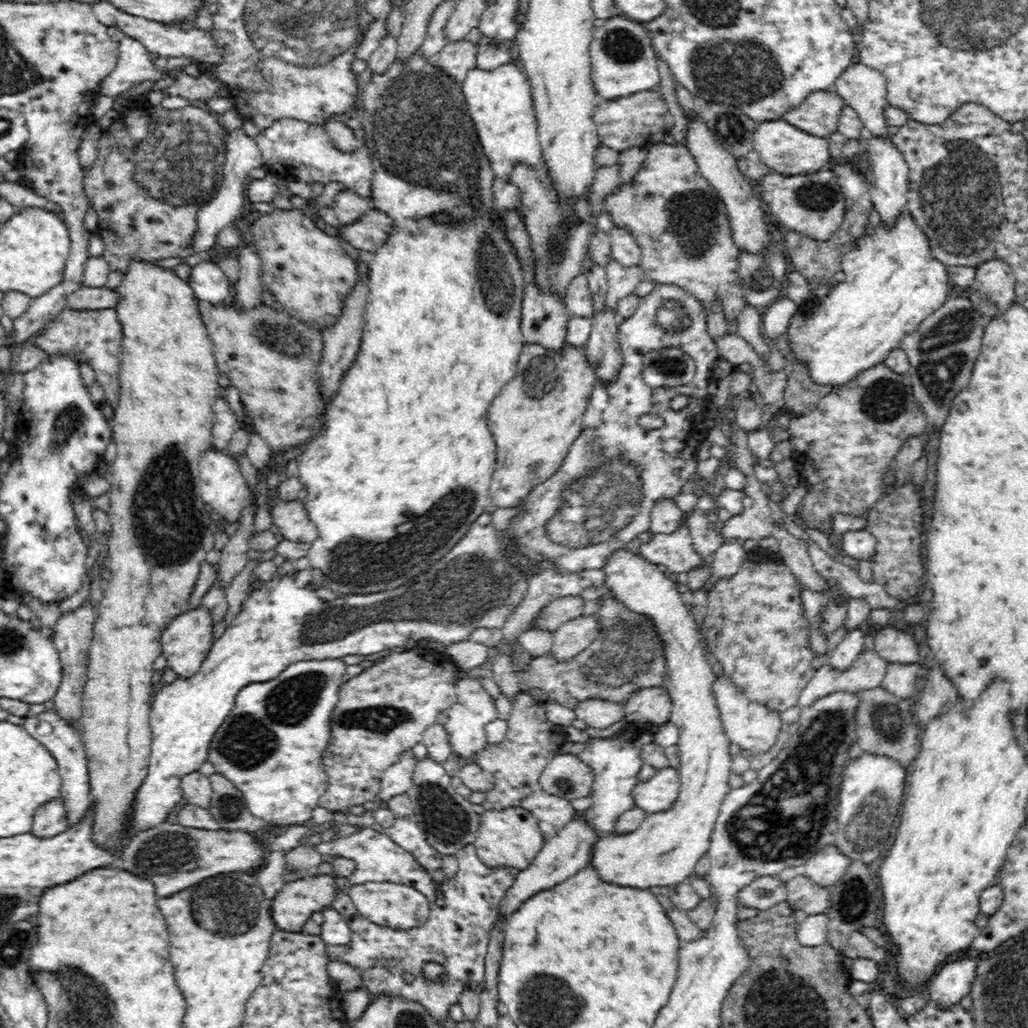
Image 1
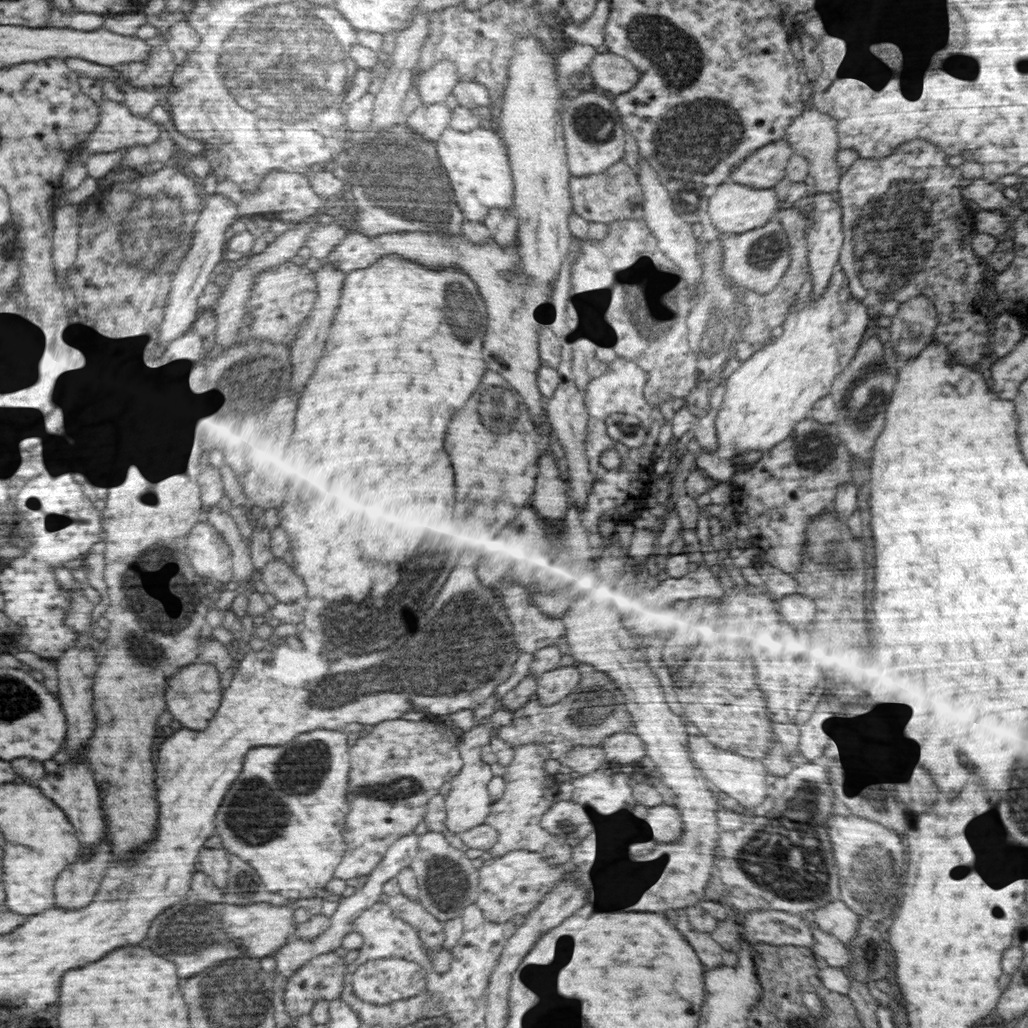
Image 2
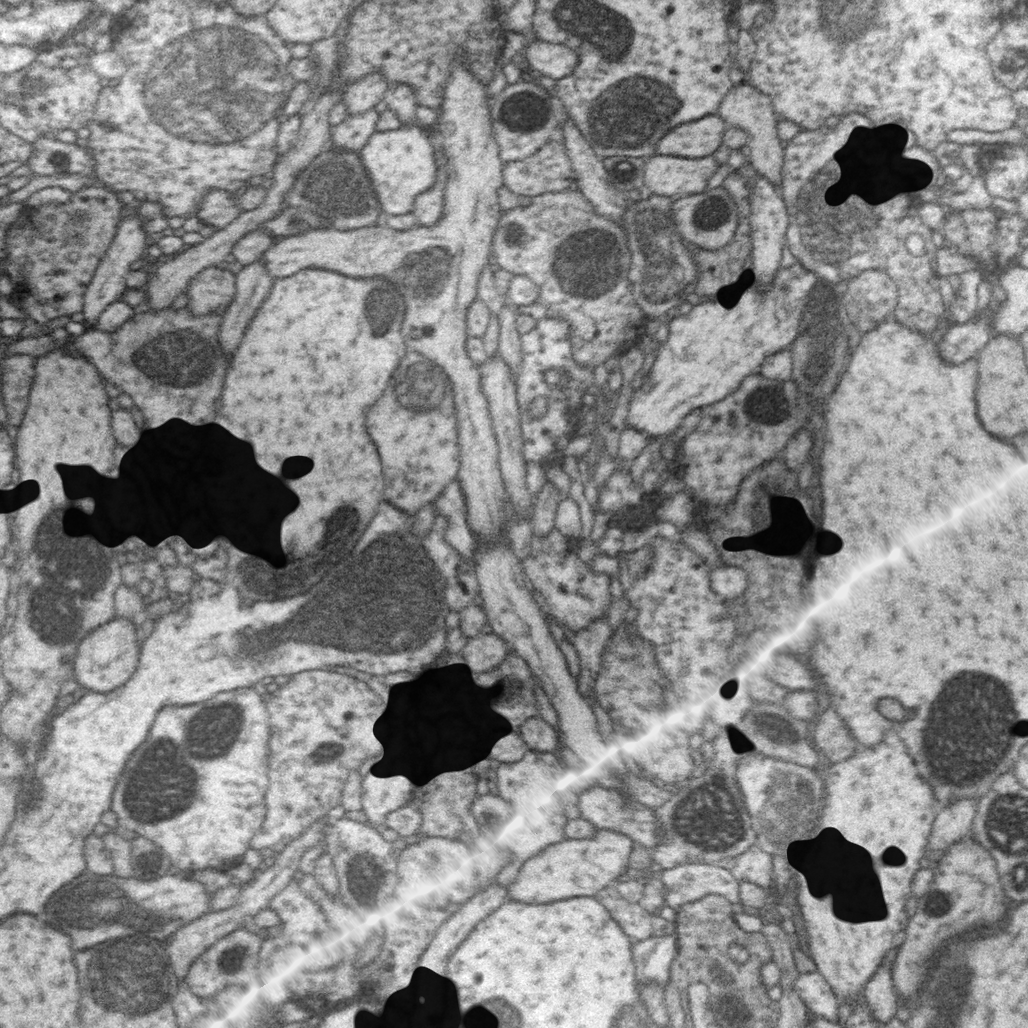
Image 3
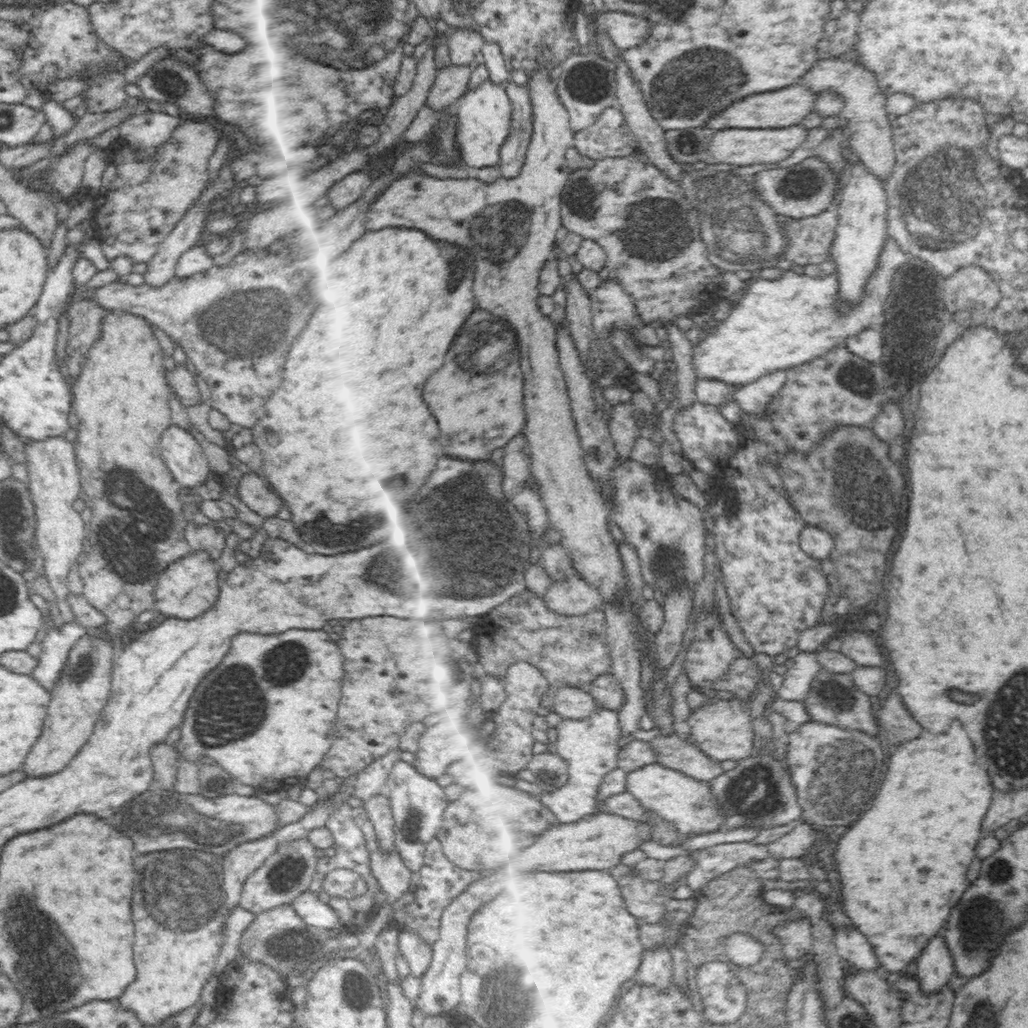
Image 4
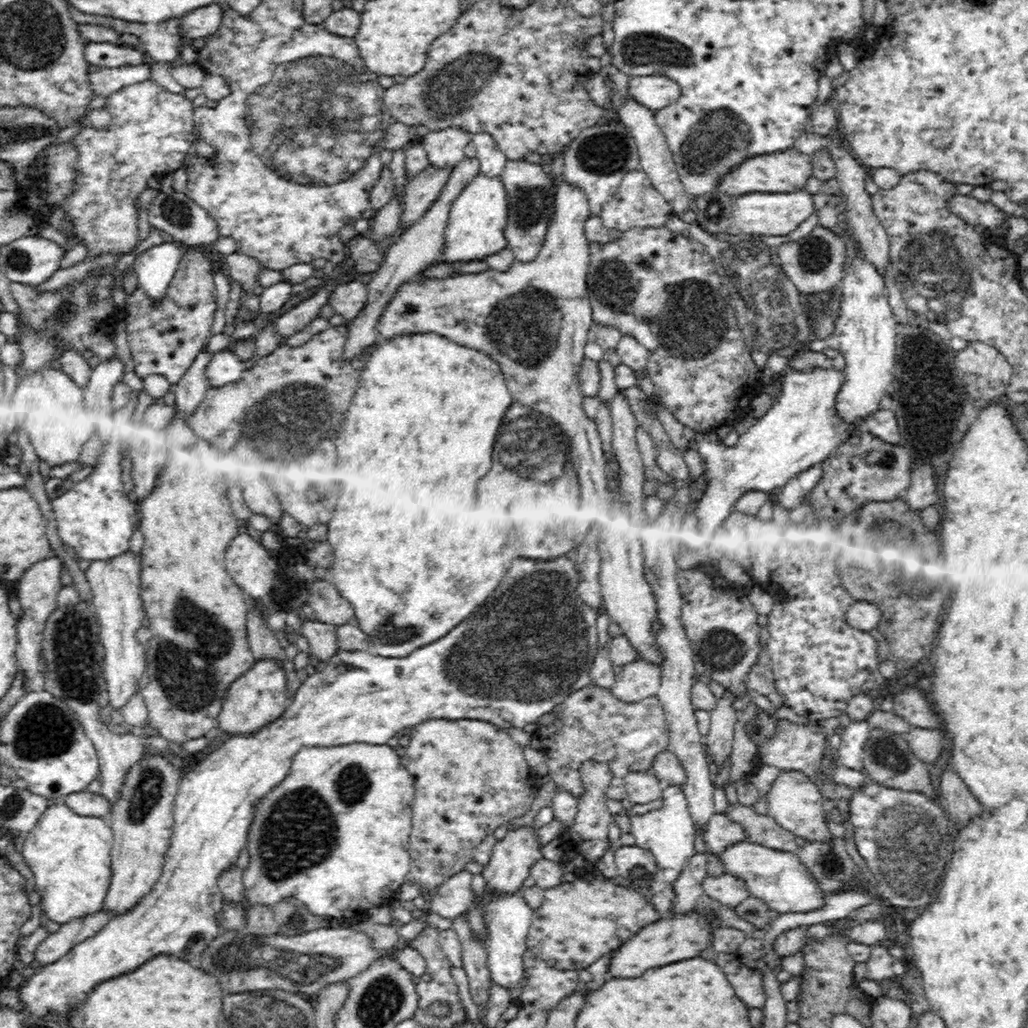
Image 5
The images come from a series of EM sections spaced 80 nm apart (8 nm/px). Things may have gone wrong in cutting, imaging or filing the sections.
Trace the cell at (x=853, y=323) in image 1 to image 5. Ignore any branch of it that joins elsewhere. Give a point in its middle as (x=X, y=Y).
(x=802, y=429)

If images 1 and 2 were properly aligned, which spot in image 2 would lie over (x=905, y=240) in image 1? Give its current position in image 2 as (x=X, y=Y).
(x=837, y=281)

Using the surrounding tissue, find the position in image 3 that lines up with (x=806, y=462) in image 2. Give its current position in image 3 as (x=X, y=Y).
(x=755, y=418)

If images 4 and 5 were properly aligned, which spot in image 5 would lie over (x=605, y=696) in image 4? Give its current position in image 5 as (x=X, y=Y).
(x=672, y=777)

